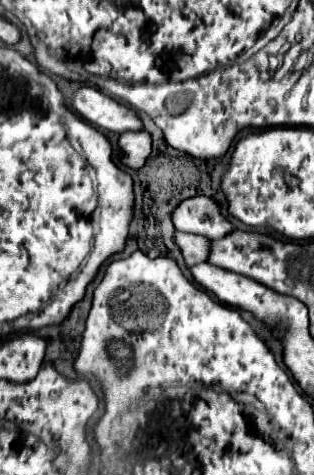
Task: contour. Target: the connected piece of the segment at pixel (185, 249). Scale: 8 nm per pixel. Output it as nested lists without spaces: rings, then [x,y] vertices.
[[[175,230],[173,242],[179,246],[179,250],[181,250],[187,266],[193,266],[193,264],[199,264],[199,262],[205,262],[205,260],[207,260],[209,240],[207,240],[205,236],[185,234],[185,232]]]

